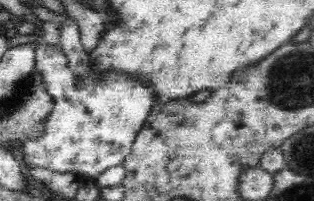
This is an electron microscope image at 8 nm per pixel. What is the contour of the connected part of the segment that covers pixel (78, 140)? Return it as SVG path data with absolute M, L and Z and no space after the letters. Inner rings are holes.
M41 41L34 48L35 68L44 84L44 91L52 98L52 107L42 120L40 133L34 137L25 137L16 147L20 162L29 168L49 170L53 174L75 174L80 180L97 181L99 176L112 166L123 165L123 160L131 154L137 134L143 130L153 104L157 101L155 89L145 85L139 75L131 75L121 69L91 69L87 74L75 74L69 68L69 60L61 50L61 44L46 44Z

